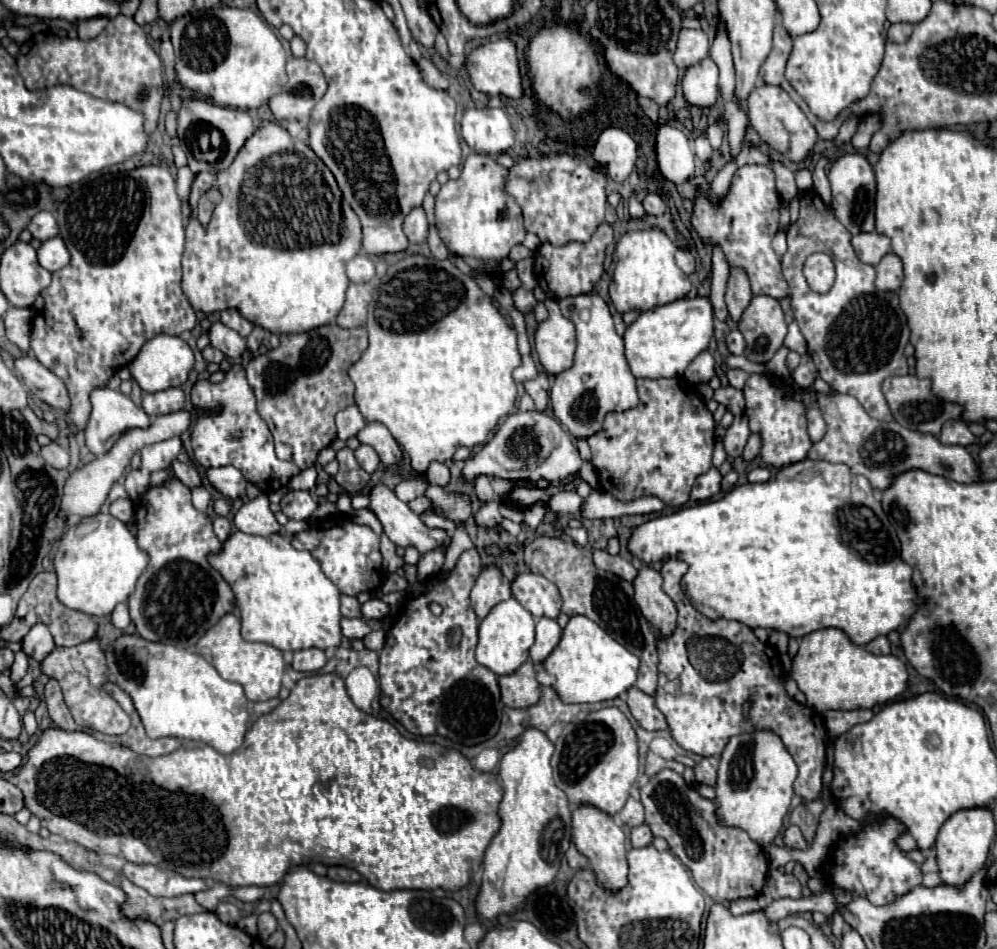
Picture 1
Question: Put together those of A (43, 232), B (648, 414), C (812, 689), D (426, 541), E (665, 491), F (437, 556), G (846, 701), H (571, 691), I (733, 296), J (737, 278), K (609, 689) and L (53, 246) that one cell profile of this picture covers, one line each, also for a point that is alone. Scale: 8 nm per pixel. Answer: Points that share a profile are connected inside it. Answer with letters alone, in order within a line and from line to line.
A
B E
C G
D
F
H K
I J
L

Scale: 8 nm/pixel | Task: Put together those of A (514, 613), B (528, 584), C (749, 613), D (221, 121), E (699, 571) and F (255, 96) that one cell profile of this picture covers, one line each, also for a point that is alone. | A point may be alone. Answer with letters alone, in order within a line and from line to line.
A
B
C E
D
F

